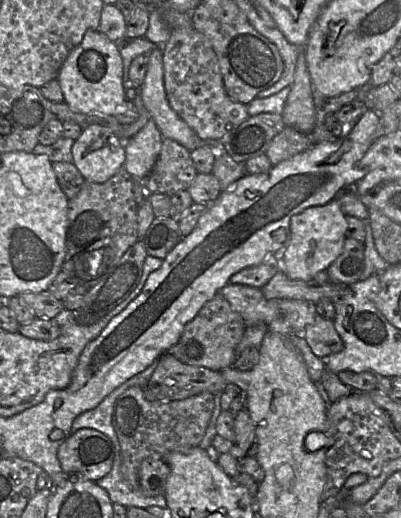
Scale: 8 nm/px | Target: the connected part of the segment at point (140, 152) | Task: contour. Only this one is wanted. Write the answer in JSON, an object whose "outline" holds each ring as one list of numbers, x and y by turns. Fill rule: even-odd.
{"outline":[[153,120,125,146,126,160,124,167,132,178,143,182,154,168,162,148,163,136]]}

